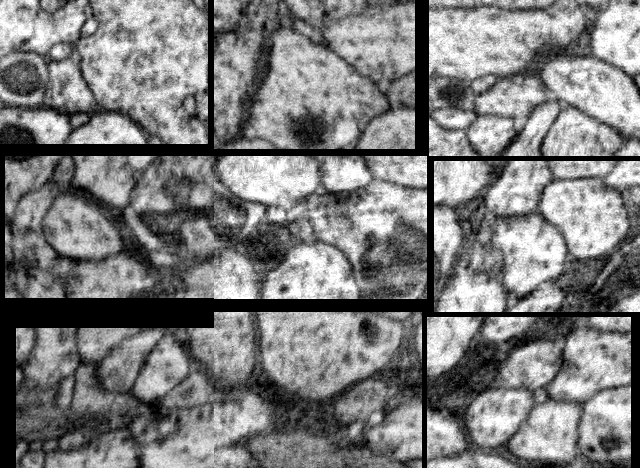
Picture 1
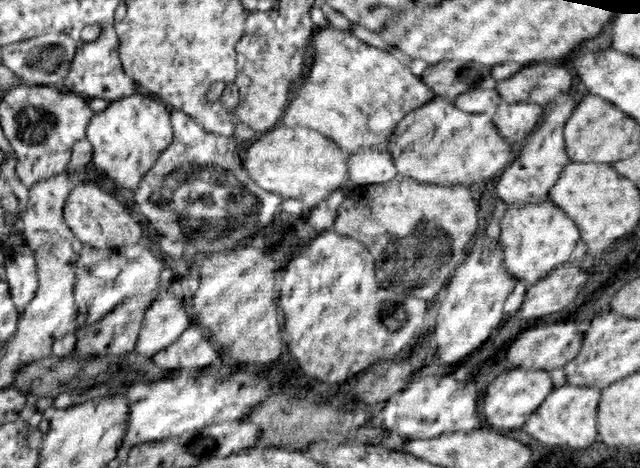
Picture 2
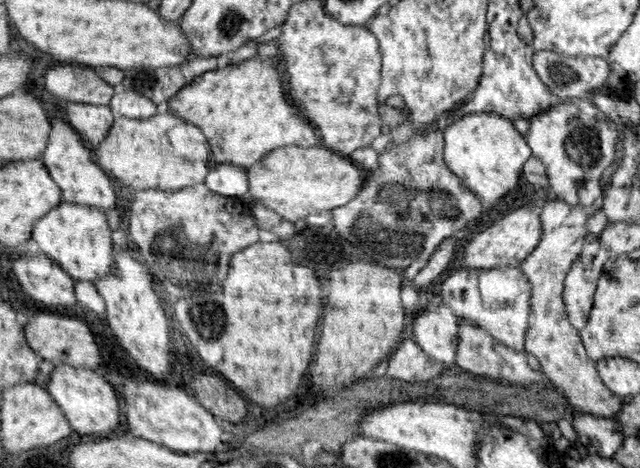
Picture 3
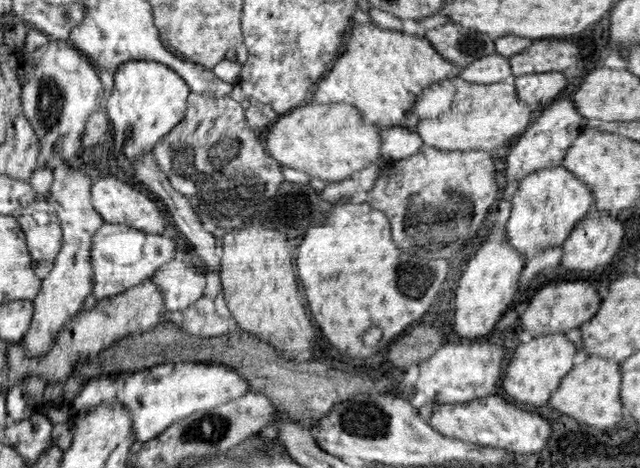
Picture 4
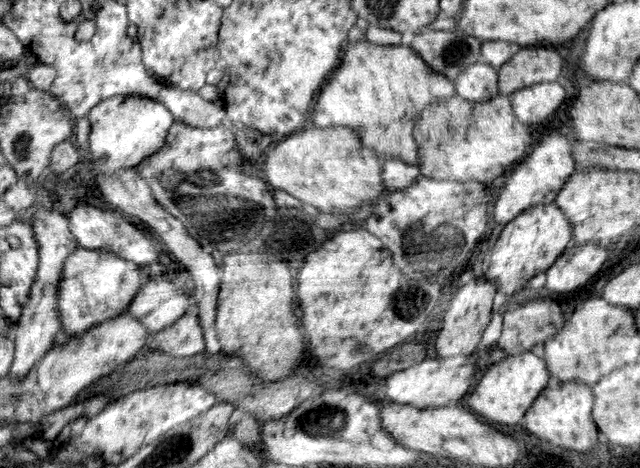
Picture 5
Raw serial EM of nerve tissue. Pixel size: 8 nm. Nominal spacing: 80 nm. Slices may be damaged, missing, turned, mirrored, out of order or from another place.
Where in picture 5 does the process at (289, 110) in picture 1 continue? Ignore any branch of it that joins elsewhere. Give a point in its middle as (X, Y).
(379, 92)

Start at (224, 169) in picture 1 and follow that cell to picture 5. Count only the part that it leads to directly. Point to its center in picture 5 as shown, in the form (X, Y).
(331, 171)

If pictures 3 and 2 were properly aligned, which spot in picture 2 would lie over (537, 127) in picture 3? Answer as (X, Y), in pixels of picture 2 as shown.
(76, 109)

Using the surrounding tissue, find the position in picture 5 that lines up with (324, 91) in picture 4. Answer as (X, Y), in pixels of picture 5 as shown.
(314, 110)

